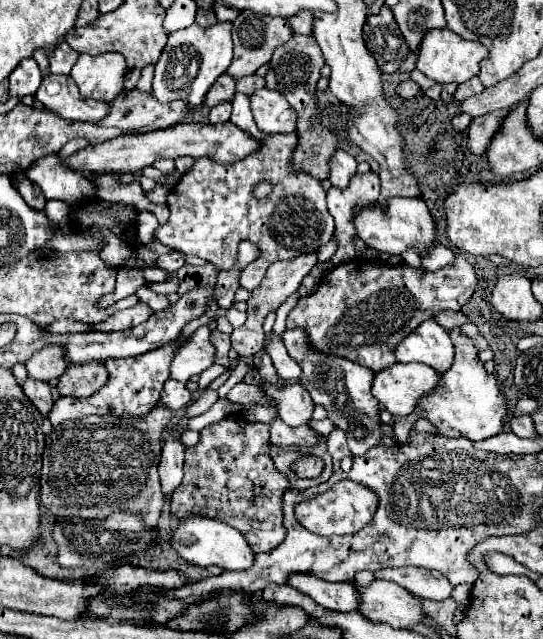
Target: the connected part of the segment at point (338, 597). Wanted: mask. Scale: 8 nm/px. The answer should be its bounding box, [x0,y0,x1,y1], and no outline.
[287,574,359,612]

